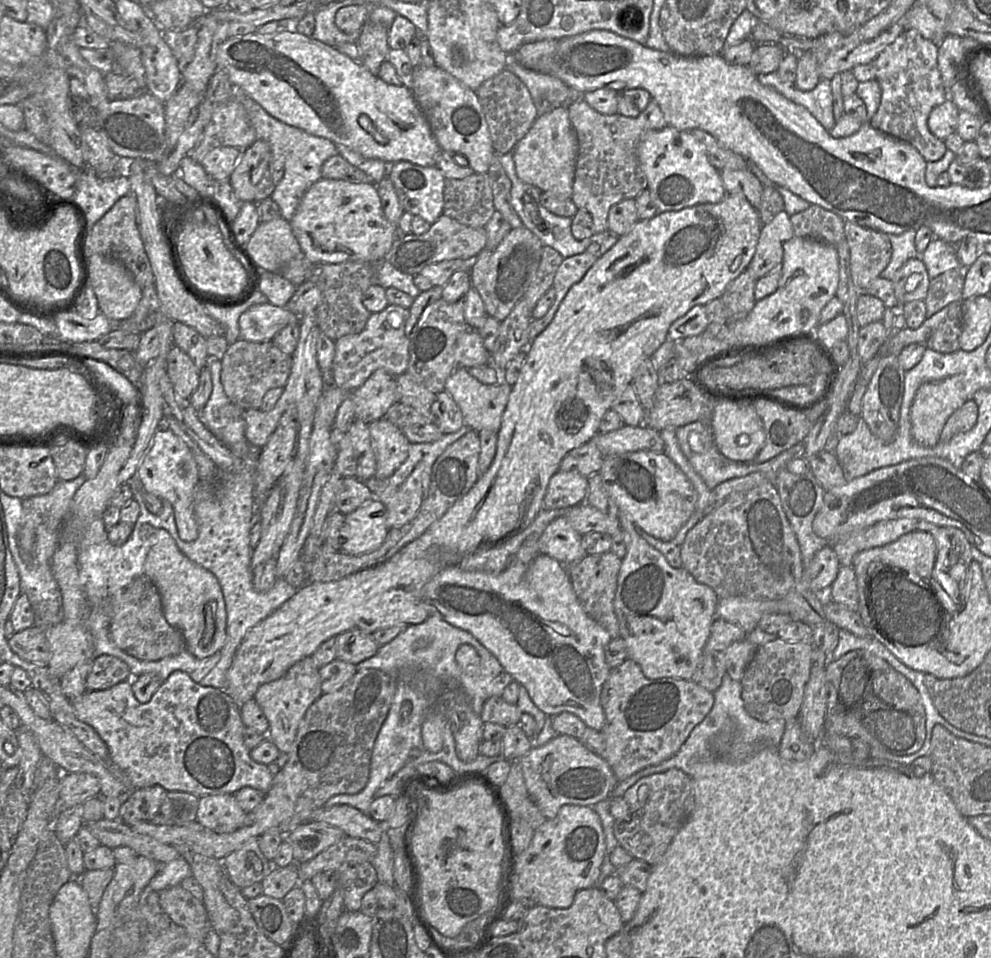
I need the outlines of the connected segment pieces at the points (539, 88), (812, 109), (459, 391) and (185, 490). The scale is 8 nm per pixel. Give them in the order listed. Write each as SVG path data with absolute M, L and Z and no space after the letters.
M513 57L508 59L506 70L515 74L527 87L537 108L538 116L554 107L568 106L572 89L560 79L523 67Z
M776 71L767 75L759 75L758 80L761 84L775 89L790 101L805 107L827 131L830 132L834 127L836 121L833 113L830 80L821 80L810 91L799 90L795 87L794 82L783 82Z
M458 366L447 379L444 390L460 408L465 425L478 433L484 429L499 431L502 414L507 406L512 386L503 381L495 385L483 384L474 378L467 368Z
M158 427L137 468L144 489L161 499L168 500L175 512L175 522L179 536L184 541L194 541L198 537L197 523L193 514L194 493L199 483L199 471L187 445L168 427Z

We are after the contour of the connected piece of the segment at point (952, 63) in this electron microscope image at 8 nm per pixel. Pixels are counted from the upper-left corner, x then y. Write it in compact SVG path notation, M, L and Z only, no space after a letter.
M947 34L938 48L938 57L937 57L938 68L940 70L942 81L946 90L947 100L951 101L952 101L951 88L957 82L955 78L955 67L958 64L958 62L961 60L962 55L964 53L964 48L963 48L964 38L969 38L969 37L960 37L954 34Z

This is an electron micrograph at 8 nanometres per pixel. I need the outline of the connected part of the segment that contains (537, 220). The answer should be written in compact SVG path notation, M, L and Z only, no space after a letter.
M513 149L506 154L500 155L501 165L511 181L510 204L523 225L535 234L542 242L544 247L552 247L563 258L568 258L577 254L581 254L596 240L596 235L577 240L571 230L572 218L562 217L548 211L540 203L542 191L533 185L527 184L519 179L515 170L513 161Z

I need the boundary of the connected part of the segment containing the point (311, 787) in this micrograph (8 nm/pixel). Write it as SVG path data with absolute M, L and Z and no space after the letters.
M365 669L365 670L357 671L357 673L339 690L329 694L323 694L319 699L317 699L313 704L311 704L310 707L307 709L304 715L304 718L302 719L298 727L297 734L290 751L288 753L285 753L286 763L280 769L280 771L276 775L274 775L272 786L270 790L267 792L262 803L257 807L255 807L252 811L248 812L248 816L246 818L245 824L241 828L237 829L236 831L218 833L209 828L206 828L205 826L200 824L198 821L191 822L191 823L174 822L173 820L165 818L161 813L159 813L157 816L155 816L151 820L141 821L133 825L130 825L131 828L137 833L150 836L161 843L170 844L174 847L188 846L194 852L206 855L211 858L215 858L217 860L223 860L224 857L229 853L241 848L242 845L245 845L251 839L258 839L262 834L264 834L269 830L277 830L283 834L287 834L293 831L298 826L307 822L311 822L314 816L314 812L318 809L323 808L326 801L332 796L338 795L338 794L345 794L345 793L355 794L360 792L367 785L369 780L369 775L370 775L370 763L371 763L374 744L378 736L378 733L381 729L381 726L384 723L385 719L387 718L396 690L397 690L397 680L394 676L391 676L390 674L379 669Z

